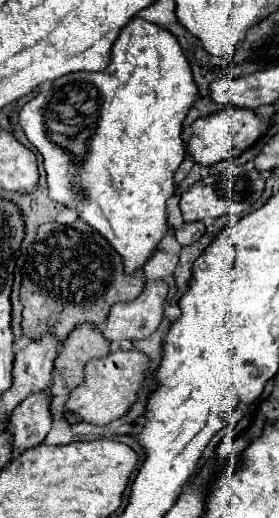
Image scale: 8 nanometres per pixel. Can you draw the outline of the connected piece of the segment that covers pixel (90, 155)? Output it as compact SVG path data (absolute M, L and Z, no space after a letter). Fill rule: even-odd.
M132 19L114 41L110 65L104 71L60 77L20 111L20 125L28 141L44 157L50 199L74 209L82 221L102 233L120 253L130 275L148 263L158 243L172 231L166 201L176 193L174 175L184 161L182 123L196 101L198 87L176 37L154 23Z

